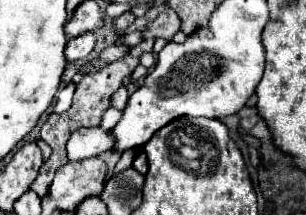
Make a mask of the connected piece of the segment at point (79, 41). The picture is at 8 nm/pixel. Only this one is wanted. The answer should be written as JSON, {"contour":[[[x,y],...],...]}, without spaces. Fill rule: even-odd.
{"contour":[[[86,32],[78,38],[70,38],[70,42],[66,44],[66,60],[68,62],[76,62],[76,60],[84,60],[92,48],[96,44],[96,38],[92,32]]]}

